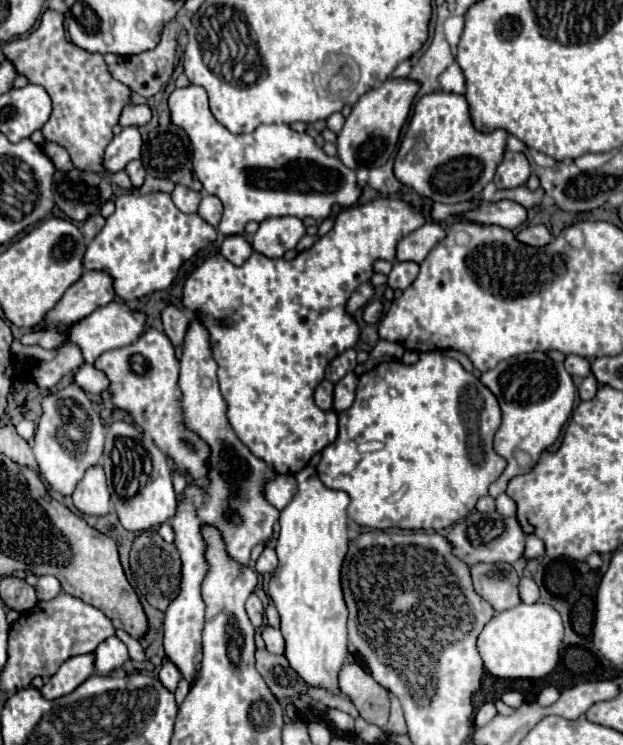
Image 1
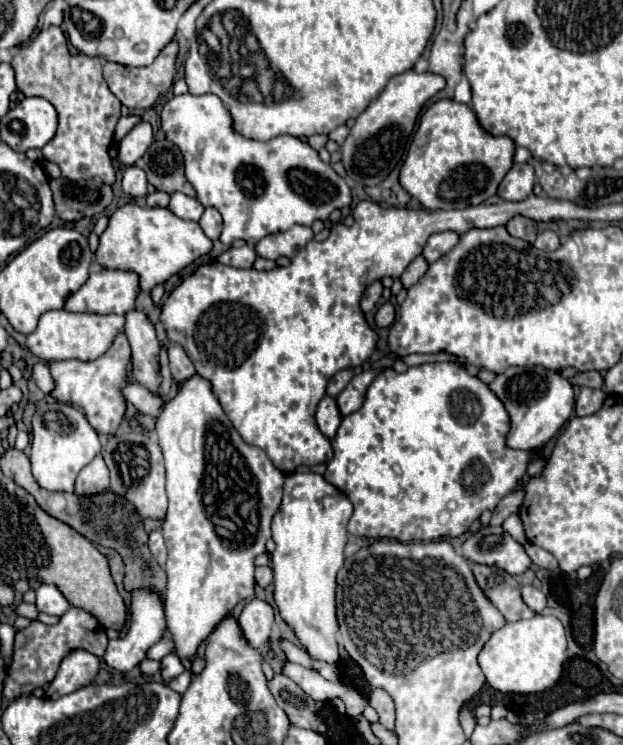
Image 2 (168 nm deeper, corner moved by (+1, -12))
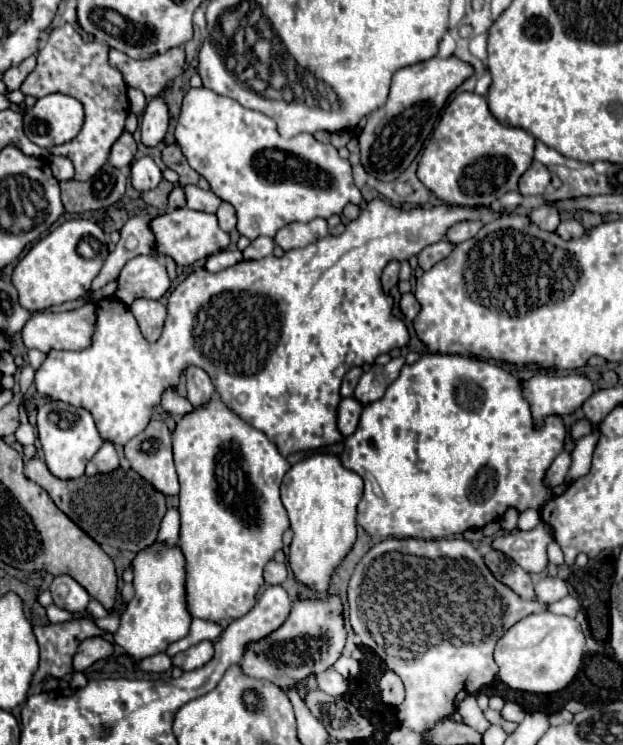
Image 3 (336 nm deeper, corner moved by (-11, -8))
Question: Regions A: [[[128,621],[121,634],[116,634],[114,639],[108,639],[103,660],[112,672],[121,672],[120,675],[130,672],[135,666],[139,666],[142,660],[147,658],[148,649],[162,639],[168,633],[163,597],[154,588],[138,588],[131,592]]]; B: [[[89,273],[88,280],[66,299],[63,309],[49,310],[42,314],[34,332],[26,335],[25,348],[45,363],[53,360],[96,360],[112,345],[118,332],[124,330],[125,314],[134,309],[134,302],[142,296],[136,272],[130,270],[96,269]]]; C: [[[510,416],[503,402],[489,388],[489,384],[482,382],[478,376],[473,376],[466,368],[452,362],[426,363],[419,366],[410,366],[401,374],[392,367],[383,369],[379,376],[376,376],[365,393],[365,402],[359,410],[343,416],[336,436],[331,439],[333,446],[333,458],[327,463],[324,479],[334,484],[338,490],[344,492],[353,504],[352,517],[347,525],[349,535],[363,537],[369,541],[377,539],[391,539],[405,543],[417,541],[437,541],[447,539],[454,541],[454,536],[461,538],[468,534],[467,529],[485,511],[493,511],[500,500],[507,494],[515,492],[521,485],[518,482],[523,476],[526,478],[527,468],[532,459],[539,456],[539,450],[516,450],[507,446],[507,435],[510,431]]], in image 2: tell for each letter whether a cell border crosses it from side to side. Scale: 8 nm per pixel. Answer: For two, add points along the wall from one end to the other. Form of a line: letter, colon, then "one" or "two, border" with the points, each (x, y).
A: one
B: two, border (62, 309), (99, 314), (115, 313), (124, 316)
C: one

